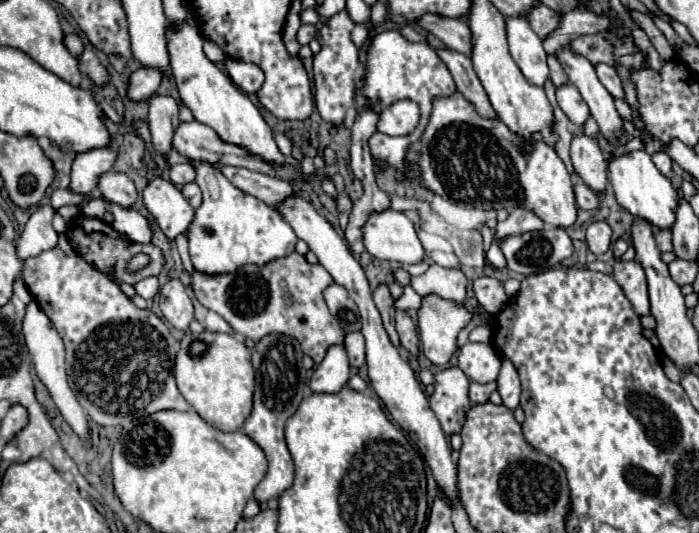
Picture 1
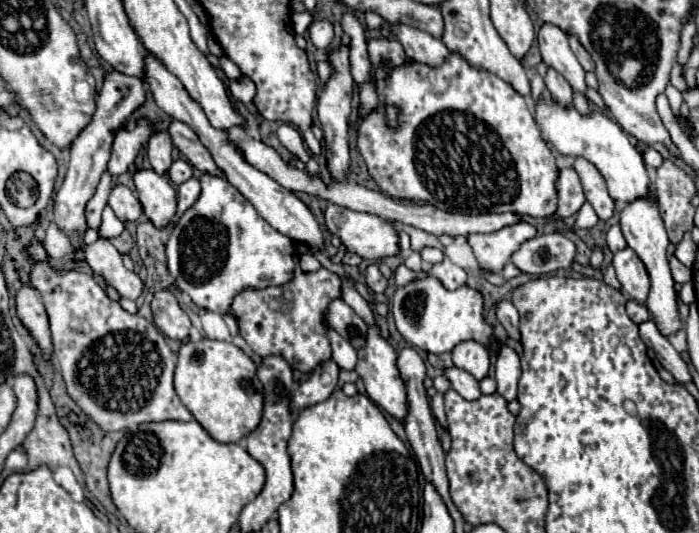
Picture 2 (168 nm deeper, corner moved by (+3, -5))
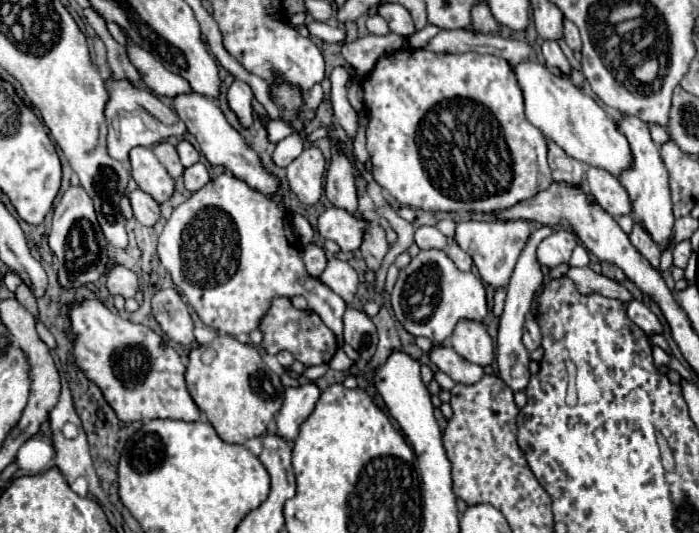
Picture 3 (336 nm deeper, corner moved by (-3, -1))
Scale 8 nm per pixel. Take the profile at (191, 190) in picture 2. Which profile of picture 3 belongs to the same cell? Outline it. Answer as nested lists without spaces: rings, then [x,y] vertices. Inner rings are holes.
[[[195,163],[195,165],[187,167],[185,173],[183,173],[183,179],[185,179],[185,187],[187,187],[189,191],[193,191],[193,193],[199,191],[205,183],[211,181],[211,177],[209,177],[209,173],[207,173],[207,167],[205,167],[203,163]]]

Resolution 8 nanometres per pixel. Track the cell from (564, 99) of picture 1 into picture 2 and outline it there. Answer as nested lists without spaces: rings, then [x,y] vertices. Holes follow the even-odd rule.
[[[547,69],[547,75],[545,75],[545,85],[549,89],[549,93],[553,97],[557,97],[557,101],[561,101],[561,105],[573,105],[573,91],[571,91],[571,85],[555,71],[555,69]]]

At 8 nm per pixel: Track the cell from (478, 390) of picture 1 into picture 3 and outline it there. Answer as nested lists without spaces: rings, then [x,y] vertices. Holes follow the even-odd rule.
[[[433,345],[429,351],[429,359],[455,383],[471,385],[483,377],[483,367],[463,361],[463,357],[459,357],[449,345]]]

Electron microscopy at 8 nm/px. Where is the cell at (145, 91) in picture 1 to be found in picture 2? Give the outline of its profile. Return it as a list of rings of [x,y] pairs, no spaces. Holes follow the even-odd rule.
[[[113,71],[105,77],[105,85],[101,93],[97,95],[97,109],[91,119],[91,123],[77,135],[77,139],[71,143],[71,161],[65,175],[63,185],[59,187],[55,195],[55,223],[69,235],[71,243],[77,247],[77,257],[81,255],[81,237],[87,229],[85,223],[85,203],[95,195],[95,189],[99,185],[101,175],[107,169],[109,153],[113,145],[113,133],[127,125],[131,113],[143,105],[145,101],[144,81],[138,77],[123,75],[119,71]]]

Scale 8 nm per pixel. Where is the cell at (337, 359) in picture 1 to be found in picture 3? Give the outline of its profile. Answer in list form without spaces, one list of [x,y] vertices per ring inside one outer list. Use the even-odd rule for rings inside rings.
[[[303,385],[285,391],[285,401],[275,421],[275,435],[285,441],[293,441],[299,433],[299,425],[313,413],[319,399],[319,389],[315,385]]]

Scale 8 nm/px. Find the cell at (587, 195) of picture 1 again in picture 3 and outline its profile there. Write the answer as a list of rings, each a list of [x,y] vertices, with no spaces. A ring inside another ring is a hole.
[[[551,139],[547,141],[547,161],[553,171],[553,181],[565,181],[565,183],[575,183],[575,185],[583,181],[583,165],[577,159],[569,157]]]

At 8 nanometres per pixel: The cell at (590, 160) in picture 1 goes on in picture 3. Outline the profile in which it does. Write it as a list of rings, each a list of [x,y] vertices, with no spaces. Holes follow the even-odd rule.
[[[589,167],[589,171],[587,171],[587,183],[589,183],[591,195],[597,199],[597,203],[607,213],[611,213],[613,217],[633,215],[627,189],[621,185],[621,181],[615,175],[607,173],[605,169]]]

